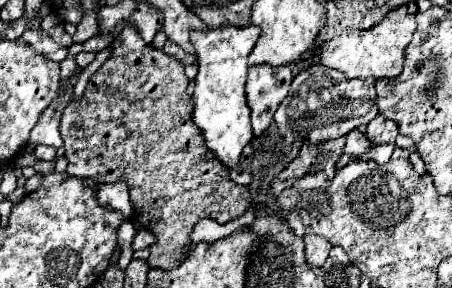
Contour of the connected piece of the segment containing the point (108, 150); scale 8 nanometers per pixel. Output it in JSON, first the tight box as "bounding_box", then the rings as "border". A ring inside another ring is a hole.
{"bounding_box":[60,26,252,268],"border":[[[124,26],[124,30],[114,38],[112,42],[112,54],[110,58],[98,68],[98,72],[90,78],[86,90],[84,90],[84,96],[80,100],[74,100],[66,106],[64,114],[62,114],[62,124],[60,124],[60,134],[62,134],[62,140],[64,140],[64,148],[66,148],[66,154],[68,154],[68,174],[72,176],[78,176],[78,178],[90,178],[94,182],[124,182],[130,190],[130,202],[132,202],[132,208],[134,208],[134,220],[150,230],[154,236],[156,236],[156,242],[150,246],[150,256],[148,256],[148,266],[158,266],[158,268],[176,268],[178,264],[182,264],[182,260],[190,254],[192,250],[192,244],[190,244],[190,232],[194,228],[194,224],[198,224],[202,218],[212,218],[216,222],[228,222],[232,218],[238,218],[240,214],[244,214],[250,204],[252,204],[252,198],[250,198],[250,192],[248,192],[248,186],[240,186],[236,182],[230,180],[228,176],[228,170],[216,162],[216,156],[212,156],[212,152],[208,150],[206,142],[204,142],[204,136],[200,134],[200,128],[192,122],[192,98],[186,94],[188,86],[188,78],[184,74],[184,66],[174,62],[172,56],[164,54],[162,50],[154,50],[152,46],[148,46],[138,30],[134,26]]]}

